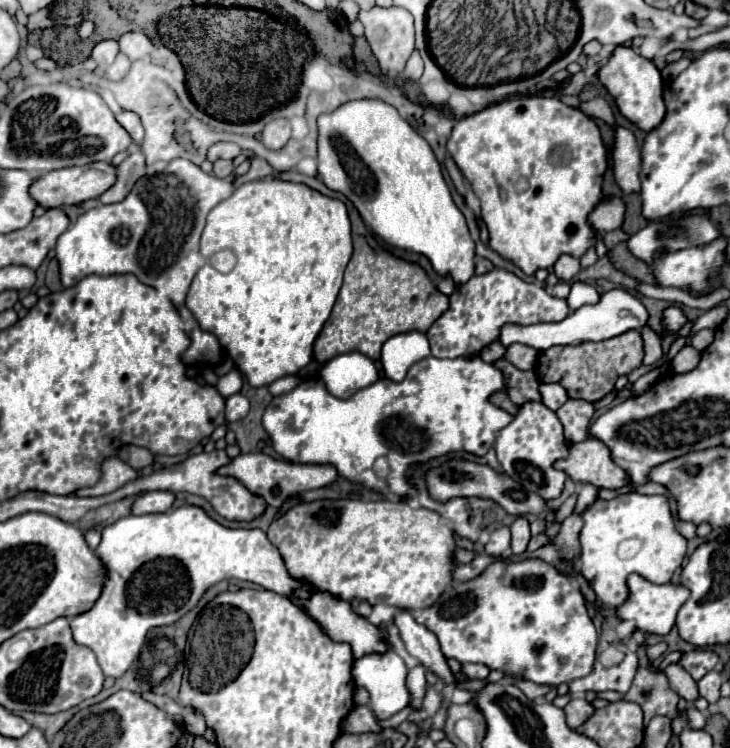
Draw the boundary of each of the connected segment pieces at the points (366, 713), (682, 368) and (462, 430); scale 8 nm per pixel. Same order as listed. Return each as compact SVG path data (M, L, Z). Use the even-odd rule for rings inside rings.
M354 706L342 722L342 732L376 732L380 724L376 722L368 706Z
M686 344L686 346L670 360L670 366L672 366L674 372L682 374L682 372L688 372L688 370L696 368L698 362L700 362L700 356L702 356L702 354L700 354L694 346Z
M478 354L460 358L434 358L428 356L416 362L404 382L392 382L390 378L380 378L372 386L358 390L348 400L332 396L320 376L312 376L300 382L292 392L276 396L262 416L262 424L272 438L274 450L290 462L298 464L330 464L352 484L360 484L378 494L396 494L404 500L418 494L418 488L408 482L408 470L412 464L428 462L450 452L470 452L482 458L496 440L496 430L512 422L512 414L490 402L490 396L504 388L504 376L492 364L486 364ZM376 458L388 458L390 474L378 478L372 470Z

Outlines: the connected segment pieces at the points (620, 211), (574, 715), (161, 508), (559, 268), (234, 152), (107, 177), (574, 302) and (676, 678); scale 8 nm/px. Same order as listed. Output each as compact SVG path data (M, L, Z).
M604 198L588 216L588 222L592 224L594 218L594 228L596 232L612 232L616 228L622 226L624 222L624 212L626 212L626 204L622 198Z
M572 698L572 700L566 704L564 712L566 712L566 722L568 722L568 726L570 726L570 728L578 728L580 724L584 724L584 722L596 712L596 708L594 708L590 702L586 702L584 698Z
M154 490L154 492L146 492L144 496L140 496L134 502L132 512L134 514L158 514L158 512L166 512L172 508L176 496L172 492L166 490Z
M568 254L560 256L560 258L556 260L556 264L554 264L554 274L556 274L560 280L564 280L564 282L570 282L580 270L582 270L580 260L574 258L574 256L568 256Z
M216 142L208 148L208 160L210 162L216 162L218 158L236 158L240 154L240 146L238 144L232 144L232 142Z
M92 162L88 166L74 166L64 170L52 170L36 180L30 194L36 198L36 202L44 208L62 208L72 204L82 204L92 198L100 198L108 188L112 188L116 182L116 166L110 162Z
M576 282L576 284L572 284L572 292L570 292L570 296L566 300L568 300L570 312L574 312L574 310L578 310L584 304L596 302L596 298L598 298L598 292L590 284Z
M670 664L664 672L666 672L666 676L670 678L670 686L672 686L672 690L674 690L680 698L684 698L684 700L688 700L688 702L694 702L694 700L700 698L696 680L694 680L682 666L678 666L678 664Z

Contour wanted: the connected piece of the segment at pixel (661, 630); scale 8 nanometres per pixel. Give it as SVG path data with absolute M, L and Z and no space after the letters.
M632 574L628 578L628 586L632 590L632 594L630 594L628 602L624 602L624 606L618 608L618 618L632 620L636 624L636 628L646 634L668 634L676 624L676 614L678 614L680 606L690 596L690 590L680 584L654 584L646 578L642 578L640 574Z

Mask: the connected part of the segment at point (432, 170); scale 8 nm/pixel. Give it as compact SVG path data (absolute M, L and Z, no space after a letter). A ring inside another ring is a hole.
M352 100L330 114L318 118L318 174L324 184L342 192L360 212L369 231L388 246L420 252L430 258L440 276L450 276L456 284L474 276L474 240L470 238L464 214L456 208L440 164L430 144L382 100Z

